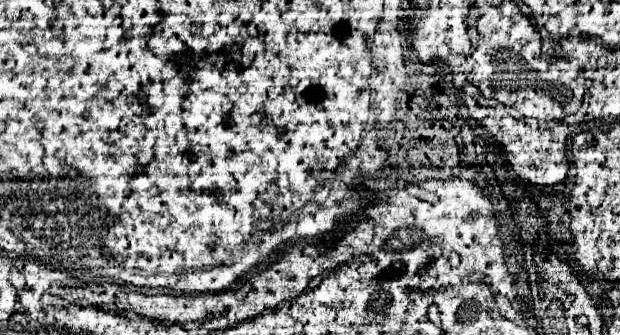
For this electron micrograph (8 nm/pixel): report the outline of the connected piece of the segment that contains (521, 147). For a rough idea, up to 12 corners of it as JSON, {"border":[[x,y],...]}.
{"border":[[512,117],[512,169],[532,185],[568,173],[566,123]]}

